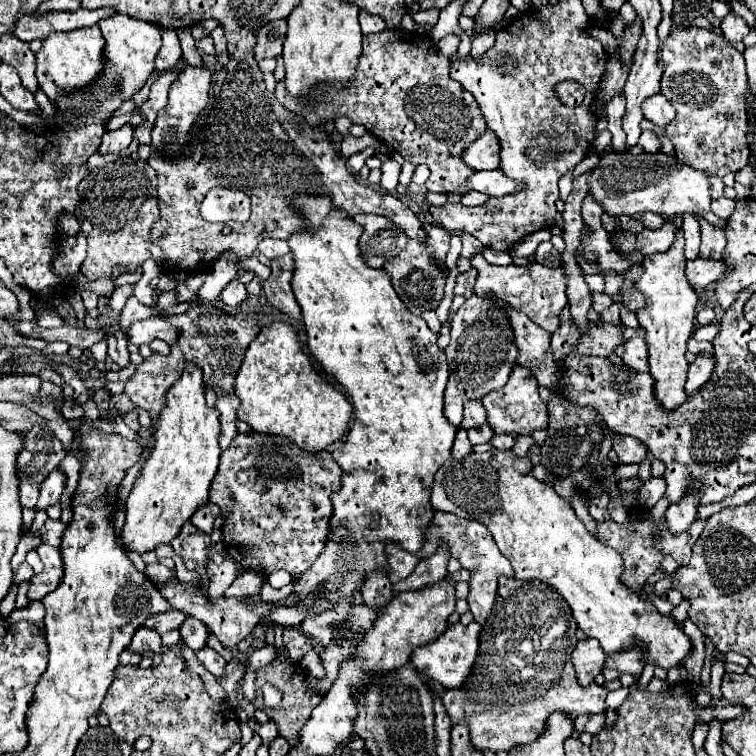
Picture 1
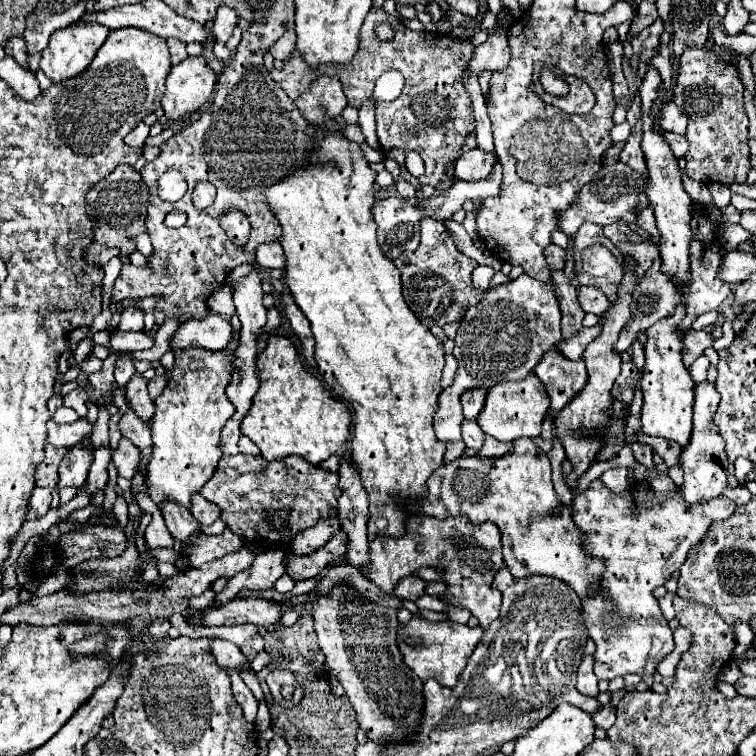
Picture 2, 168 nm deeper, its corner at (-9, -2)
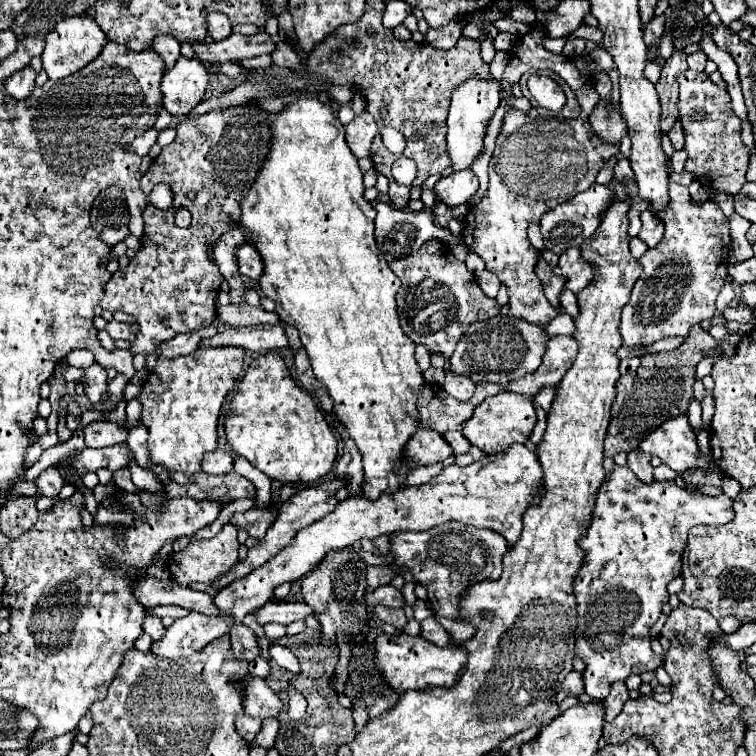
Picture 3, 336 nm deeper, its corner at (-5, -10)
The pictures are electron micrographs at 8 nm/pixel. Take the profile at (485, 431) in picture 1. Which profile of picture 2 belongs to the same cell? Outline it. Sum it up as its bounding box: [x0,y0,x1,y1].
[461,420,485,450]

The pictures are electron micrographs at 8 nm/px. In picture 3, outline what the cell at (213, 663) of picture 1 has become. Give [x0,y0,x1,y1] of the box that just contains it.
[235,714,261,744]

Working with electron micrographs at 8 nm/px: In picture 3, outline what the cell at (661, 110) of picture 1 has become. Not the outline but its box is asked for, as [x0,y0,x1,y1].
[669,122,685,150]

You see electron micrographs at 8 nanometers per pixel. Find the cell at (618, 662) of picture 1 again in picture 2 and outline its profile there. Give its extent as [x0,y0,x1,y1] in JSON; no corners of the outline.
[571,480,737,680]

